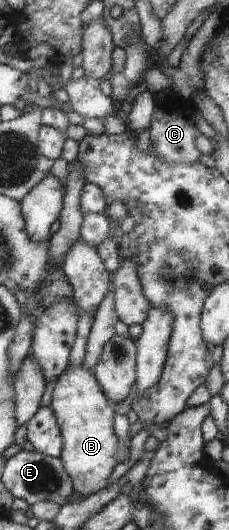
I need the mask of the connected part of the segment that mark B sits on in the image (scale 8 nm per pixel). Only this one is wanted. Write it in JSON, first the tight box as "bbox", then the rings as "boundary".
{"bbox":[50,364,121,498],"boundary":[[[85,364],[64,373],[54,390],[50,406],[56,411],[63,428],[65,447],[62,458],[73,478],[79,498],[91,497],[107,489],[116,472],[116,466],[121,462],[121,440],[115,427],[117,413],[110,401],[111,398],[94,371],[88,370]]]}

